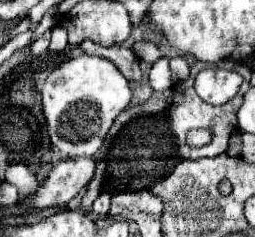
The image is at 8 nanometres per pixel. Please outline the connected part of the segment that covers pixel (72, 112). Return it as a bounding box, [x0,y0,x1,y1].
[42,54,132,156]

